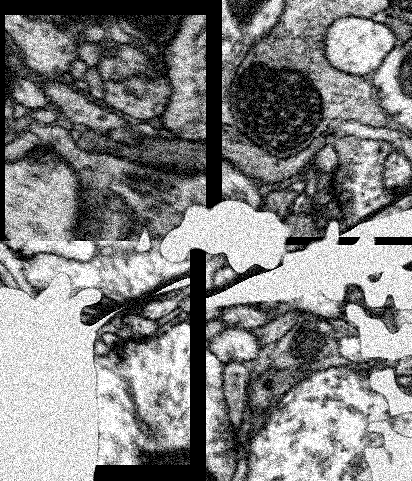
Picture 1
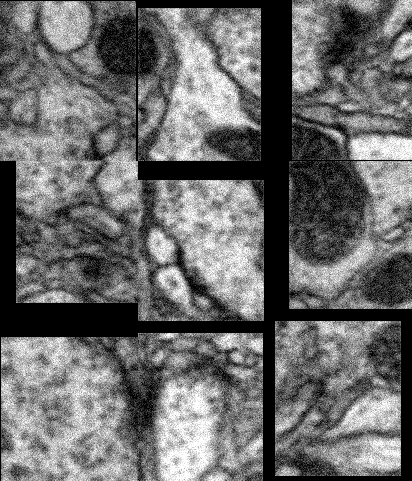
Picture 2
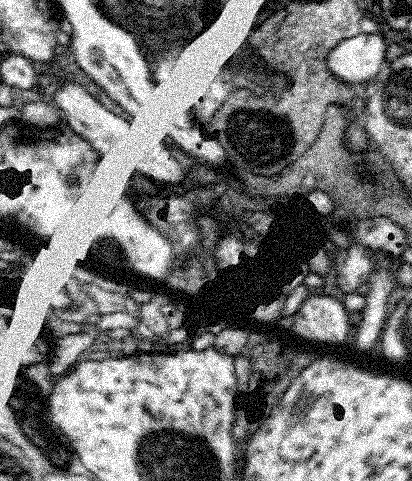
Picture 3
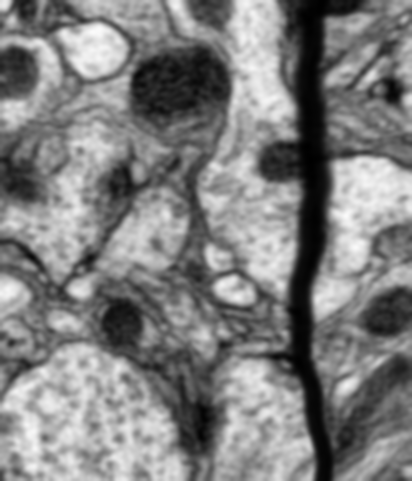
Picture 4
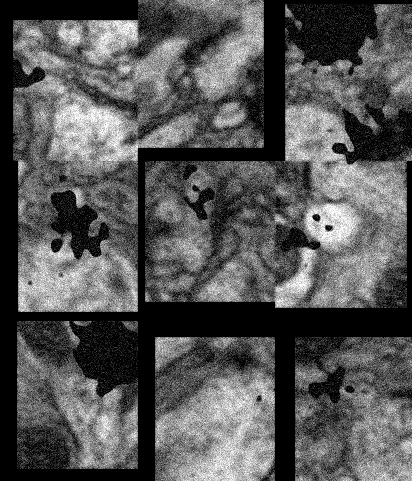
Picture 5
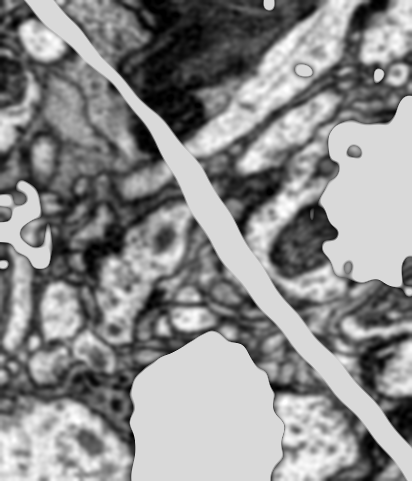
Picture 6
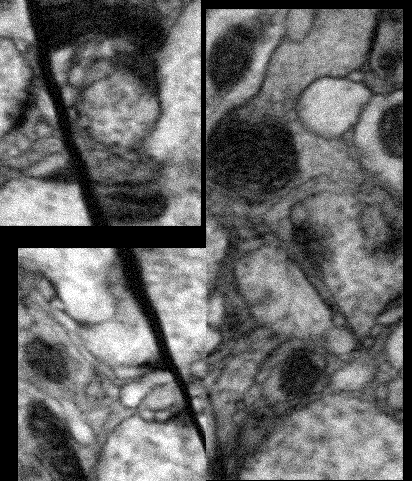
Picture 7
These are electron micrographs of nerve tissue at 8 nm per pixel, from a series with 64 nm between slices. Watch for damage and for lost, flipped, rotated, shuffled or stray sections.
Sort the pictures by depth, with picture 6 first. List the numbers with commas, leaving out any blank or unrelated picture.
6, 3, 5, 1, 7, 4, 2

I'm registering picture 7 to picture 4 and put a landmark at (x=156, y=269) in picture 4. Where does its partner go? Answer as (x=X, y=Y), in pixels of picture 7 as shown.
(x=268, y=317)

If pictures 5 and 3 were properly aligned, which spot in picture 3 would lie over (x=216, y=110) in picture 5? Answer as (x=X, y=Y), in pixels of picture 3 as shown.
(x=29, y=66)

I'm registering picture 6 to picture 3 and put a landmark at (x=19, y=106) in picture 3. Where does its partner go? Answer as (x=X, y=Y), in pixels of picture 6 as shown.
(x=390, y=103)

